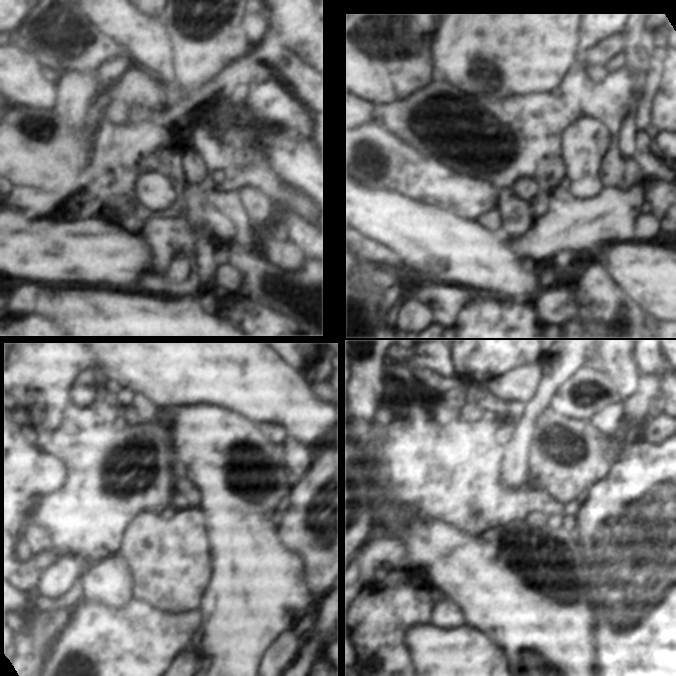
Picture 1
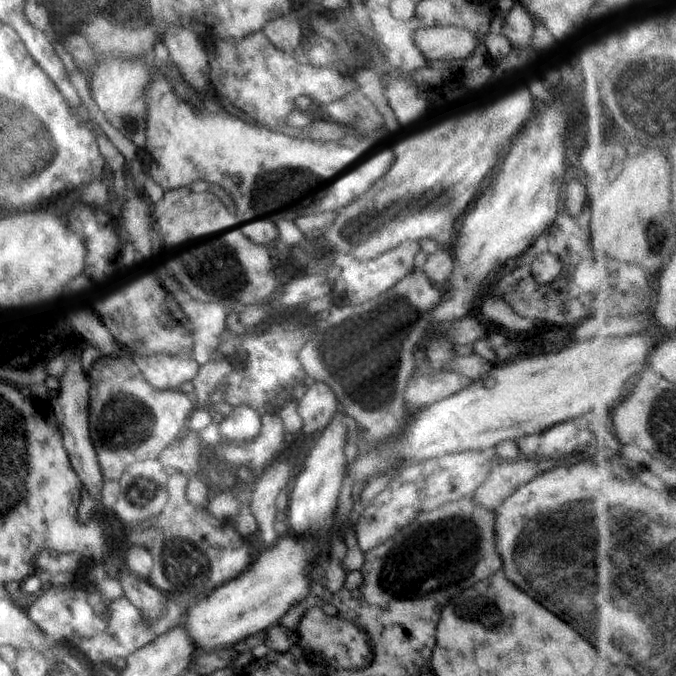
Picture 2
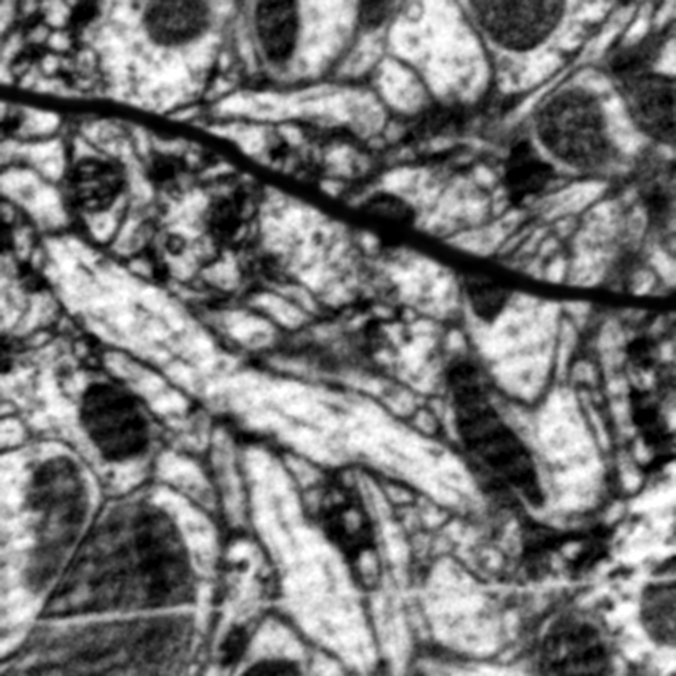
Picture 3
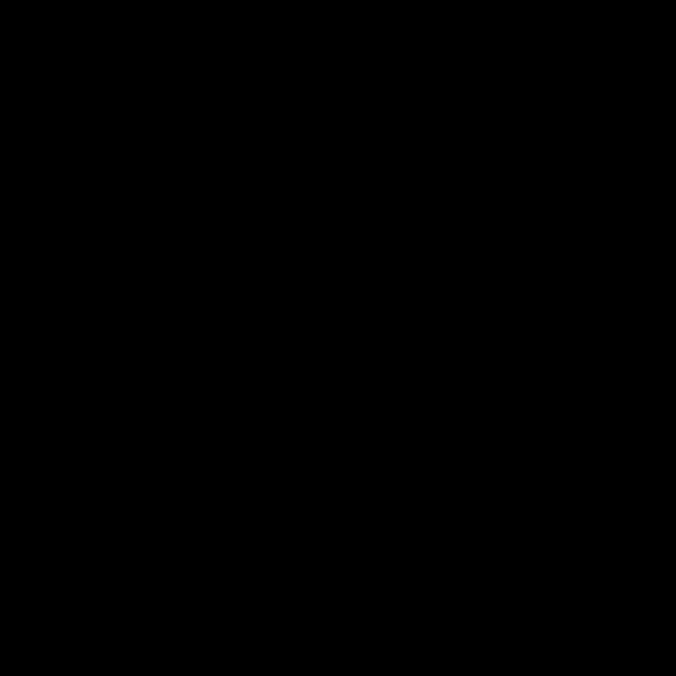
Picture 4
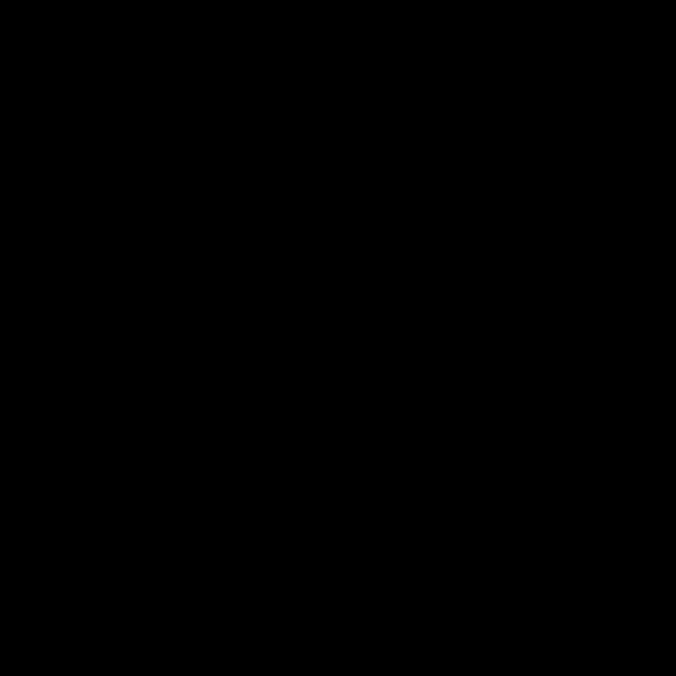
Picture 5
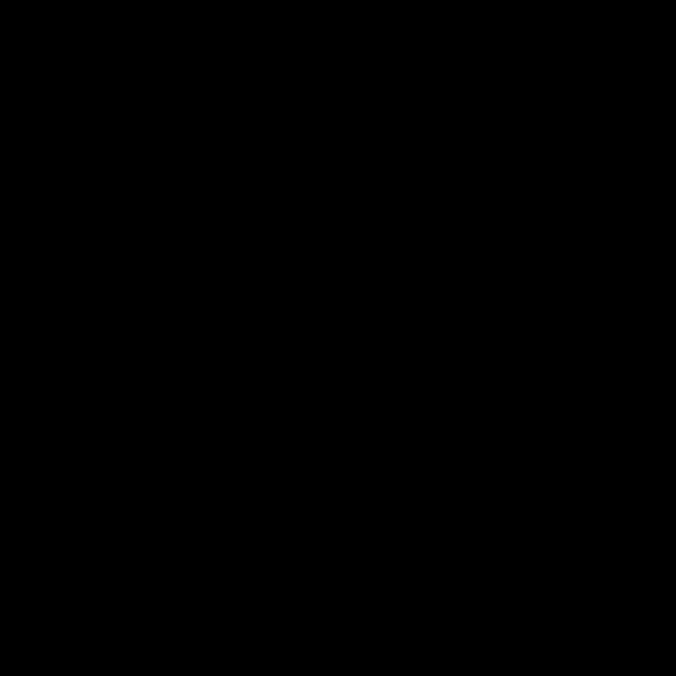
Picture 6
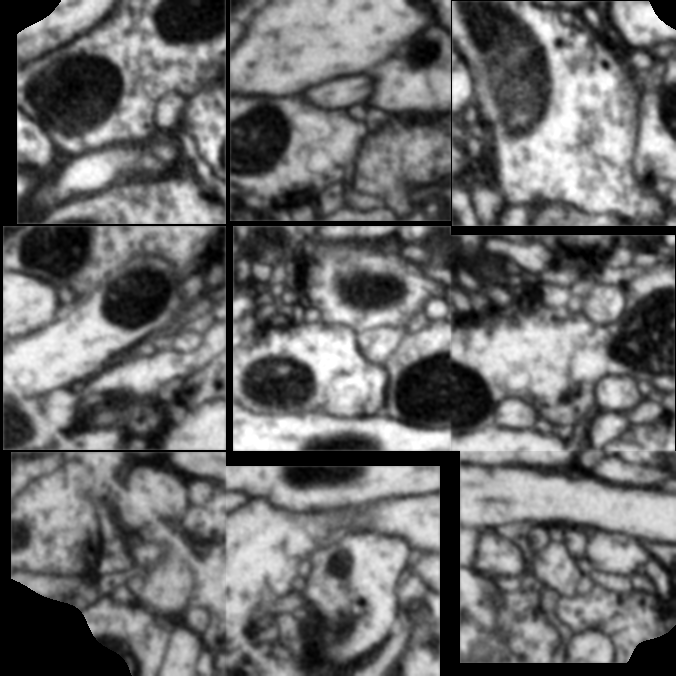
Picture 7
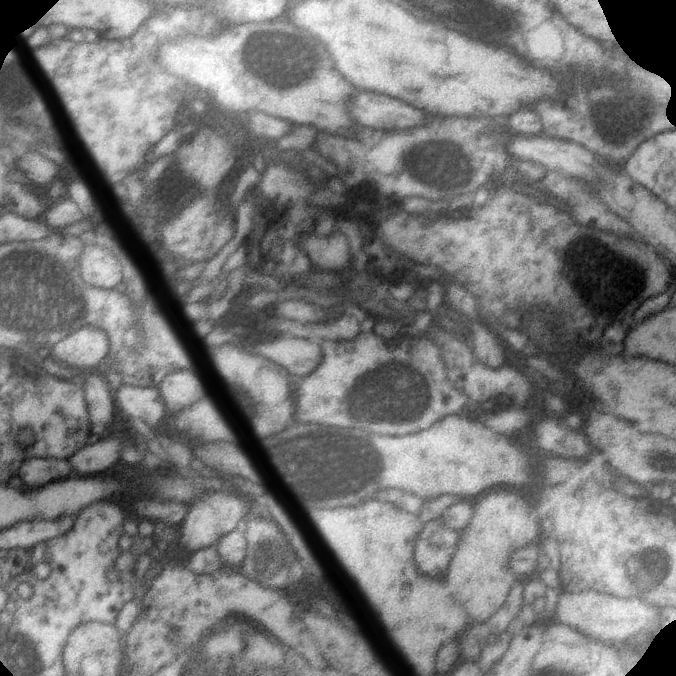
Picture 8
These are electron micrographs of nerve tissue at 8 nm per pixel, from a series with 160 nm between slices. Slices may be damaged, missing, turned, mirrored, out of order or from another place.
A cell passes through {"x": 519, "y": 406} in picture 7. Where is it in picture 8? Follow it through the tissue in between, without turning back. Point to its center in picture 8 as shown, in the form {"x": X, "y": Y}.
{"x": 179, "y": 388}

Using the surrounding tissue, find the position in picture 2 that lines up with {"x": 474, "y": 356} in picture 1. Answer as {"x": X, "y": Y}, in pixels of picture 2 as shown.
{"x": 244, "y": 423}

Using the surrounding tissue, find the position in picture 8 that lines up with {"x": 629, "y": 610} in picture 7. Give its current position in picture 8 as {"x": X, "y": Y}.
{"x": 56, "y": 600}

